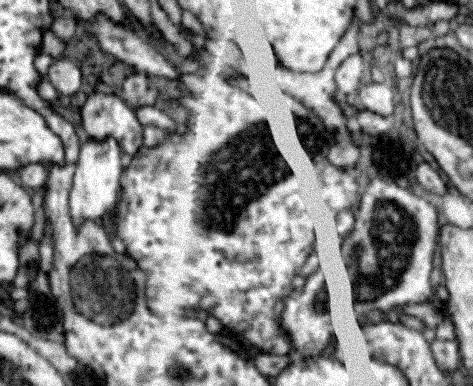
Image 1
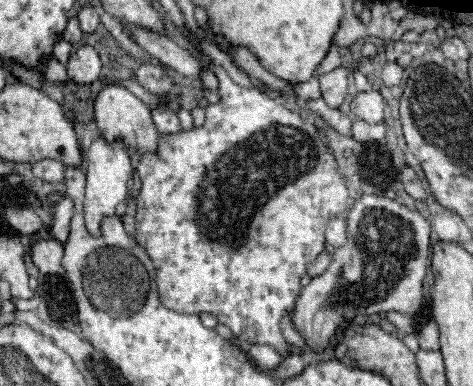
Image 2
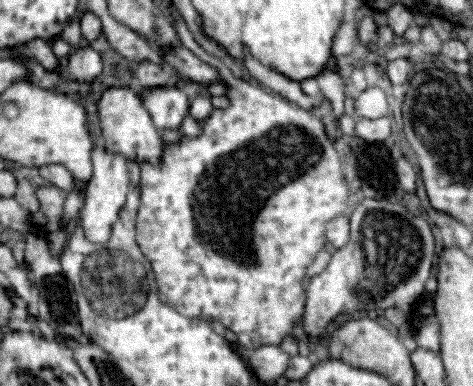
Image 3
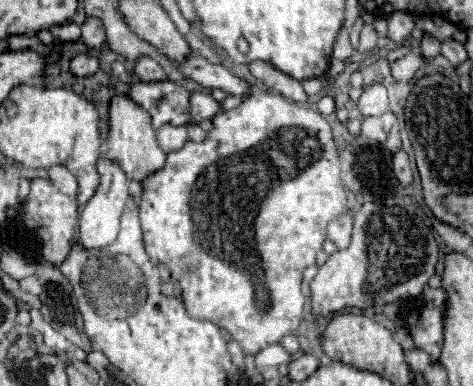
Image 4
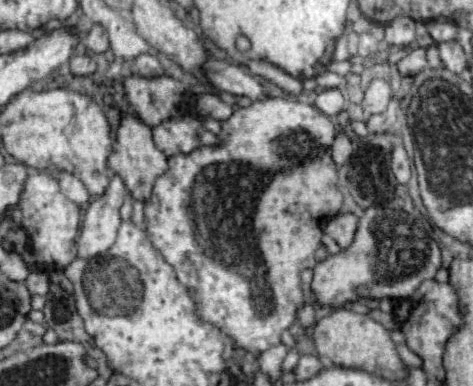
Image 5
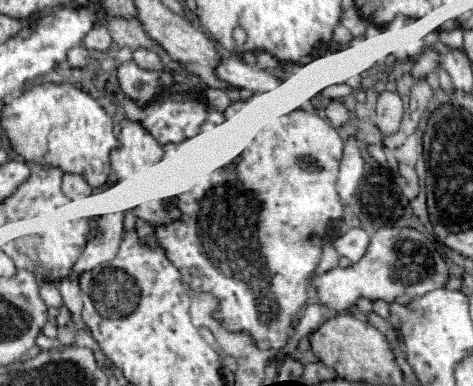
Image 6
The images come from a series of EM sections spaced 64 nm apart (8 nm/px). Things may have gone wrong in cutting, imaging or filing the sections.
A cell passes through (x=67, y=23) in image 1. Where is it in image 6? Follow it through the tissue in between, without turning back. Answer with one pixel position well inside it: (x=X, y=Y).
(x=98, y=41)

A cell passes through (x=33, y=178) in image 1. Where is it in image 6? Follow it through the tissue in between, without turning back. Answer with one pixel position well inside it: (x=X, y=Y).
(x=73, y=186)

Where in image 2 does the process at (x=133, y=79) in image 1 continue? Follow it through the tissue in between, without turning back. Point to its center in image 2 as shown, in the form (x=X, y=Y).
(x=152, y=77)

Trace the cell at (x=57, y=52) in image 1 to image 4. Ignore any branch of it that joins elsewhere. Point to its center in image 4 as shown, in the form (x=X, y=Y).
(x=70, y=33)

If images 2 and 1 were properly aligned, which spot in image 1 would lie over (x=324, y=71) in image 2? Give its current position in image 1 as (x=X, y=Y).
(x=339, y=60)

